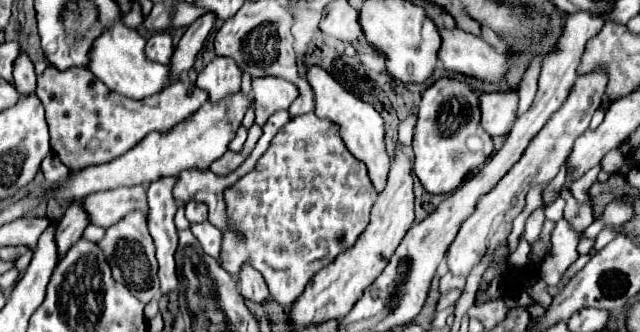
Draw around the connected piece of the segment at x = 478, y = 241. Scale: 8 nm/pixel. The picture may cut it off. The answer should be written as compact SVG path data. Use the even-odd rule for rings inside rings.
M598 67L598 71L590 71L590 75L580 75L576 79L562 109L552 115L552 119L546 123L546 127L542 127L542 131L534 137L534 141L530 141L522 159L508 171L508 175L488 195L484 195L478 201L476 211L462 223L456 239L452 241L452 245L448 249L448 267L452 273L468 275L470 269L486 253L492 255L496 245L506 239L506 235L512 229L514 217L524 209L524 197L526 197L528 189L536 183L540 183L540 185L550 183L556 177L556 173L560 171L560 165L564 163L568 153L572 151L574 141L588 129L590 119L592 119L594 111L600 107L602 97L606 93L606 83L608 83L608 79L606 79L606 71L602 71L602 67ZM466 249L486 249L486 251L466 251Z

